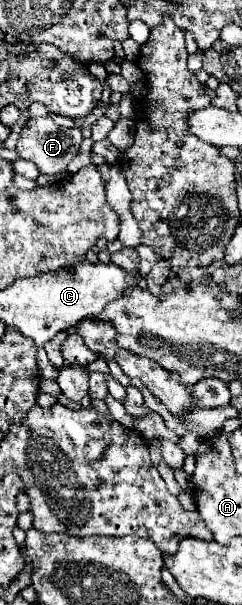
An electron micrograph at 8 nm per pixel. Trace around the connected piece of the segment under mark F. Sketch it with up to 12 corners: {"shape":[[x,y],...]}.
{"shape":[[34,119],[16,151],[44,175],[66,171],[82,131]]}

